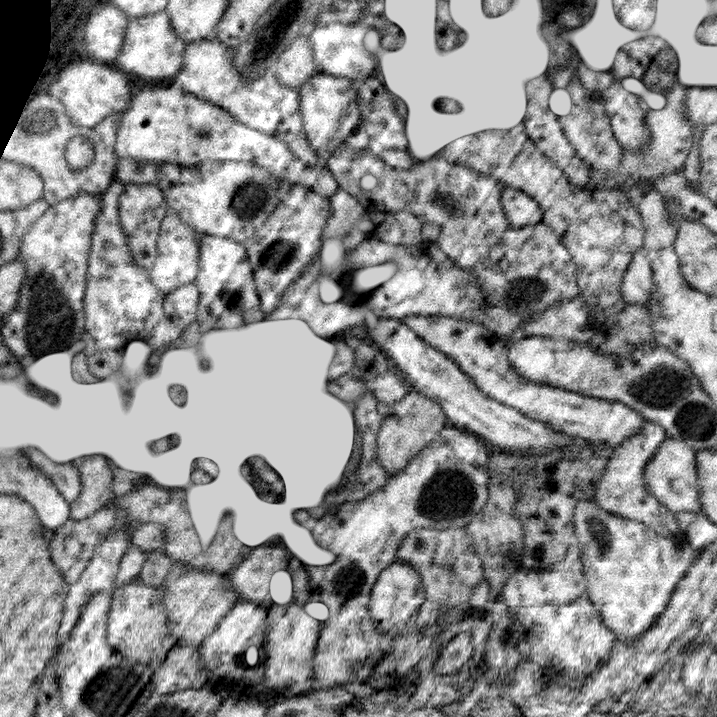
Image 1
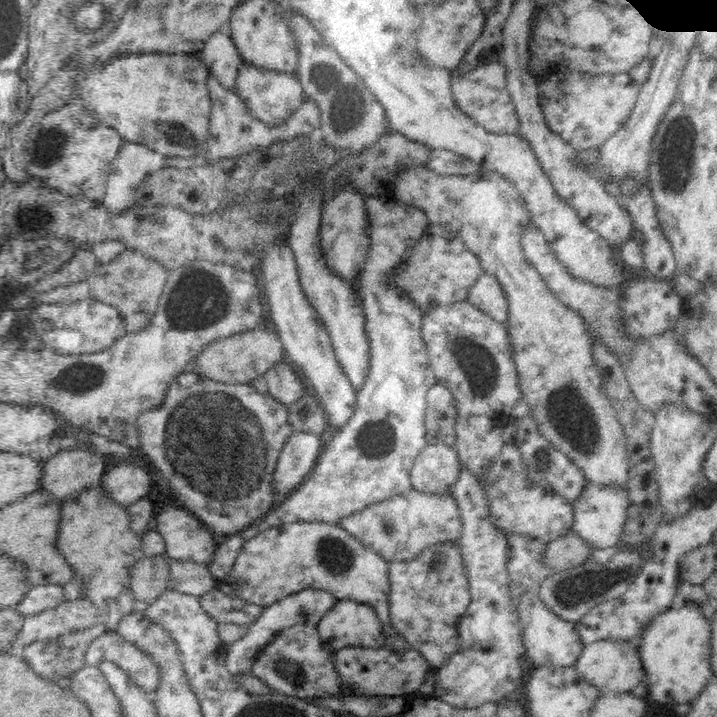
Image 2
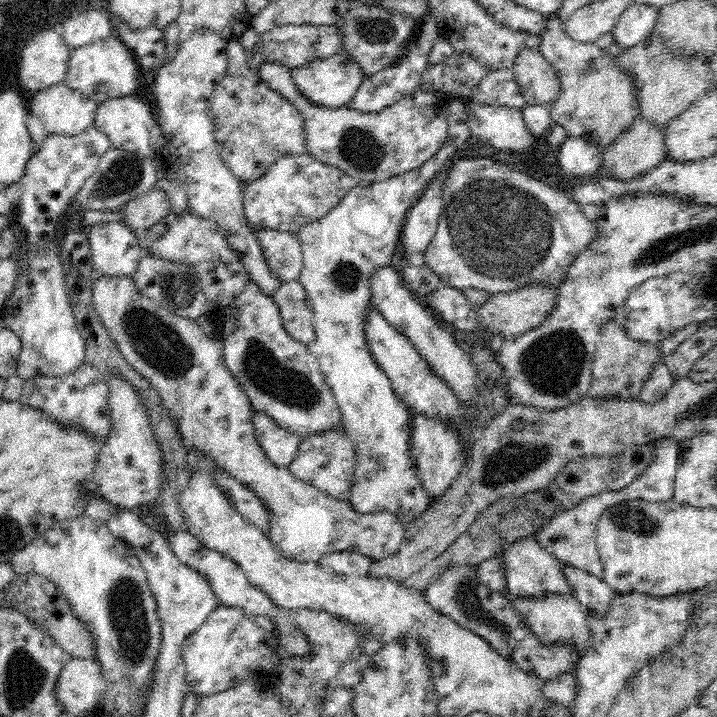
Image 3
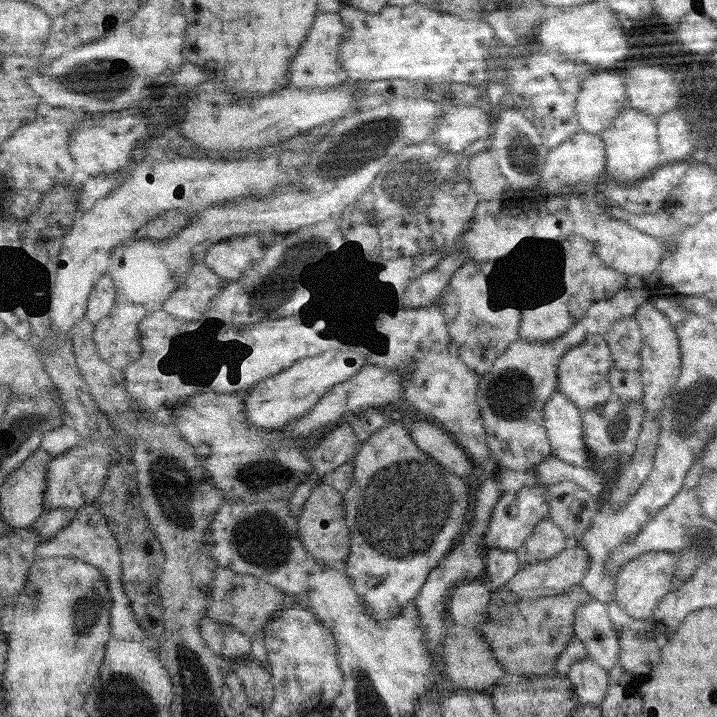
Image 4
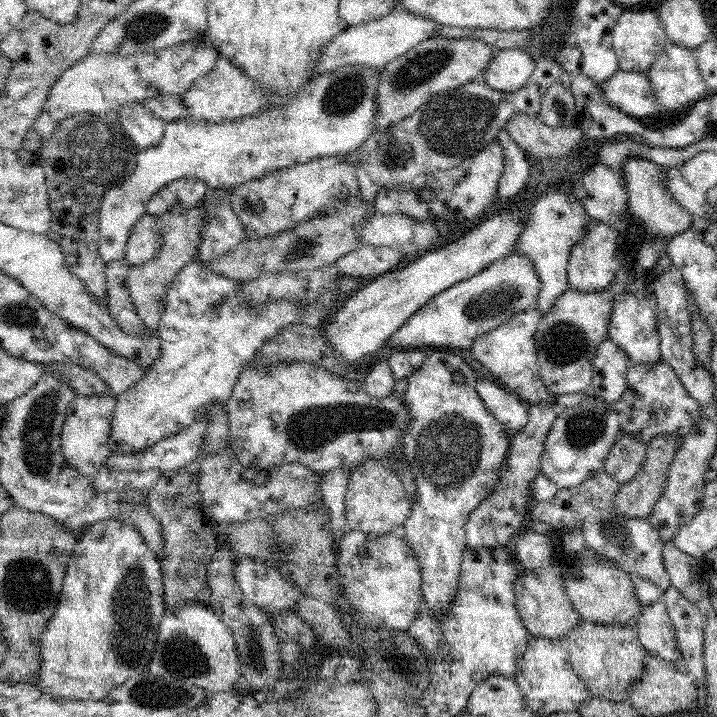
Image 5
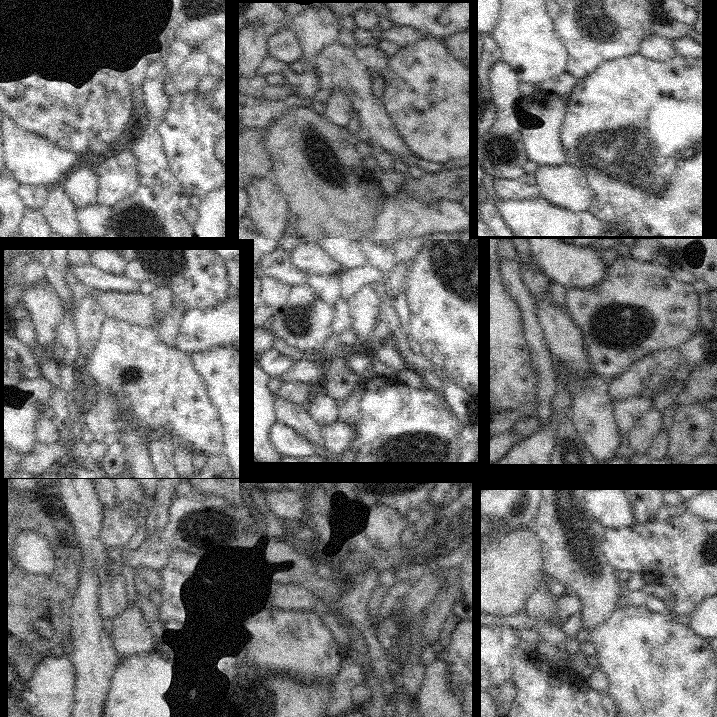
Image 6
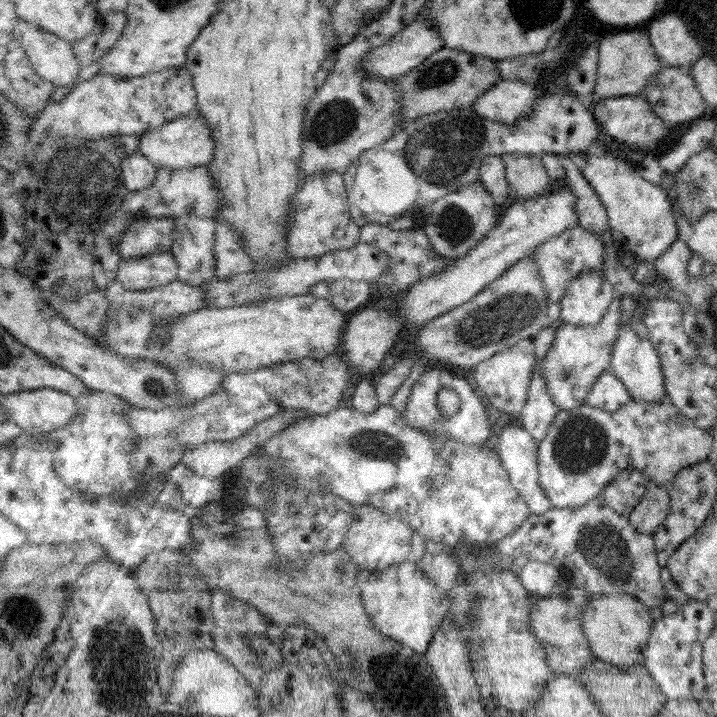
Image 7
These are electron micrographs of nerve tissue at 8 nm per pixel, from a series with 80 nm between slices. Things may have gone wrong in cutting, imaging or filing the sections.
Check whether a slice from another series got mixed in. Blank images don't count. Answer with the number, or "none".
6

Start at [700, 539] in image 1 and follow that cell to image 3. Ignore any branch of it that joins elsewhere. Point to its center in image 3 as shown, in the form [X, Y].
[594, 594]

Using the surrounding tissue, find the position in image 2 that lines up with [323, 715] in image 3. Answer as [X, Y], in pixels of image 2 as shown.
[516, 20]

